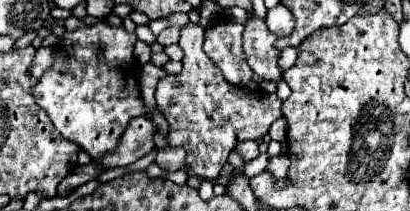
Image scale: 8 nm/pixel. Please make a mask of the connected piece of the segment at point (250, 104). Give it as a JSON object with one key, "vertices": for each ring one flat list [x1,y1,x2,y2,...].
{"vertices":[[200,24,180,26,178,46,184,50,182,72,166,76,156,88,156,106,170,122,170,146,182,146,190,152,192,174,204,180,216,180,228,154,240,140,262,138,274,120,282,118,282,100,264,90,248,90,228,84,202,50,204,28]]}

